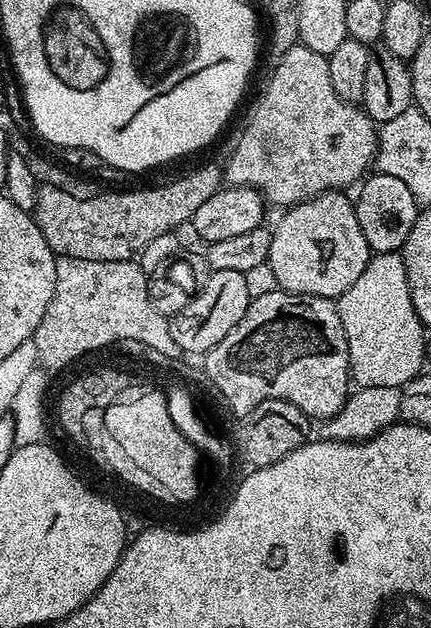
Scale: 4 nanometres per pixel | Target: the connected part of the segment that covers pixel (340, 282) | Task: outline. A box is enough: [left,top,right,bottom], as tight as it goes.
[268,190,370,300]

